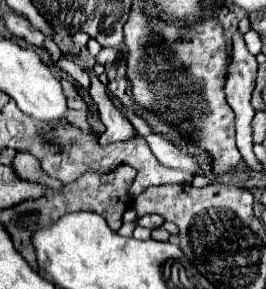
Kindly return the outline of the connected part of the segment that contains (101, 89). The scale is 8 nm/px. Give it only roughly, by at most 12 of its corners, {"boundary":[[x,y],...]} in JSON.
{"boundary":[[79,56],[75,64],[91,76],[91,98],[105,122],[101,144],[137,136],[133,124],[113,104],[93,66]]}

